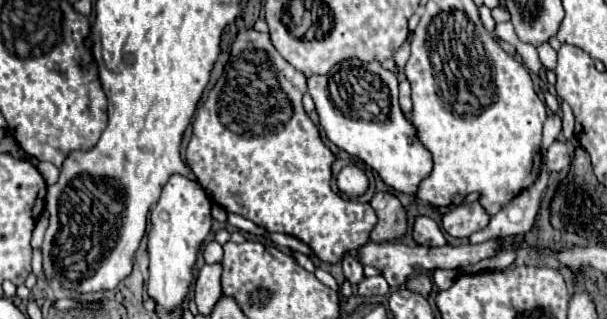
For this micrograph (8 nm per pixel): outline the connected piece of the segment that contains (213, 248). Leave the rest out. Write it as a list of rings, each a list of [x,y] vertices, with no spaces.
[[[208,241],[204,249],[204,263],[212,265],[212,263],[220,263],[220,259],[222,259],[222,245],[216,241]]]

